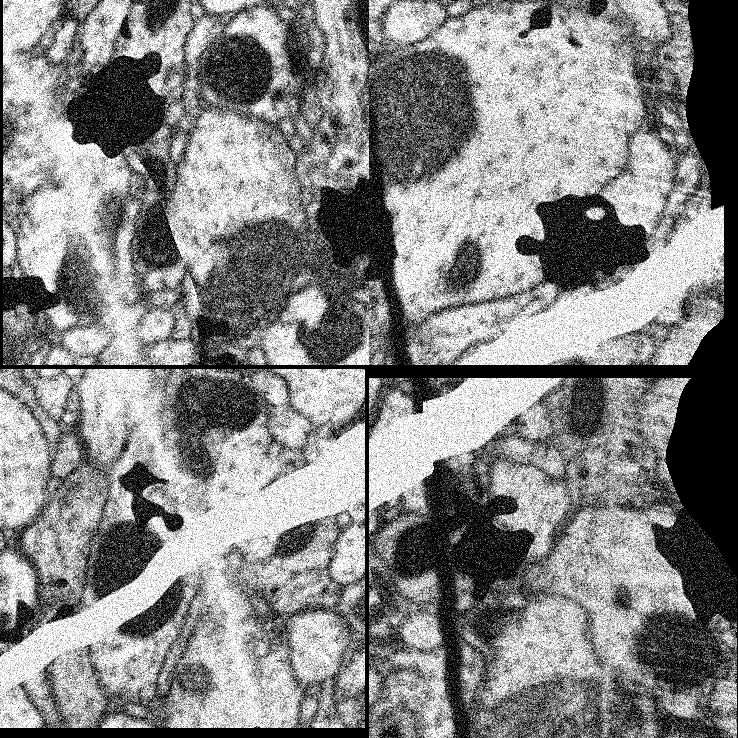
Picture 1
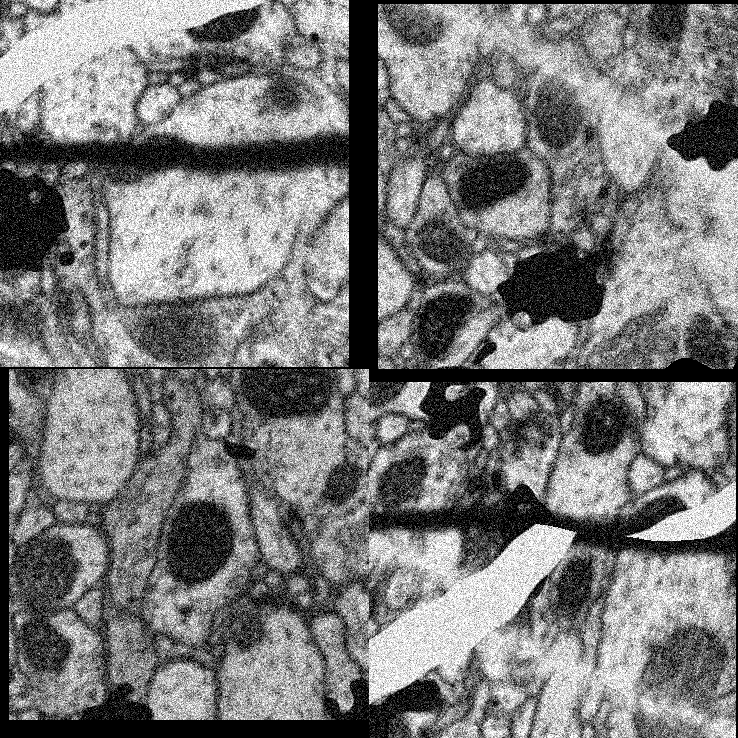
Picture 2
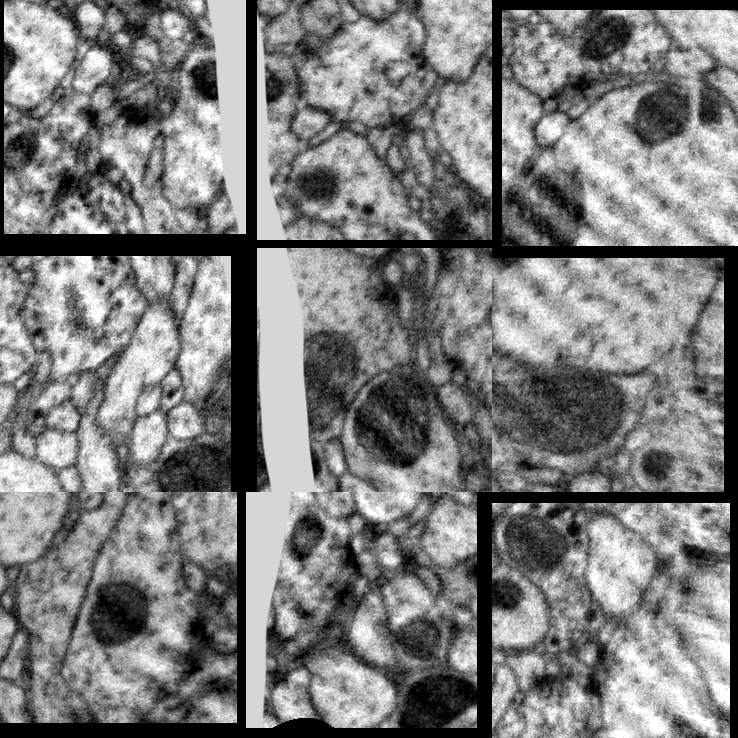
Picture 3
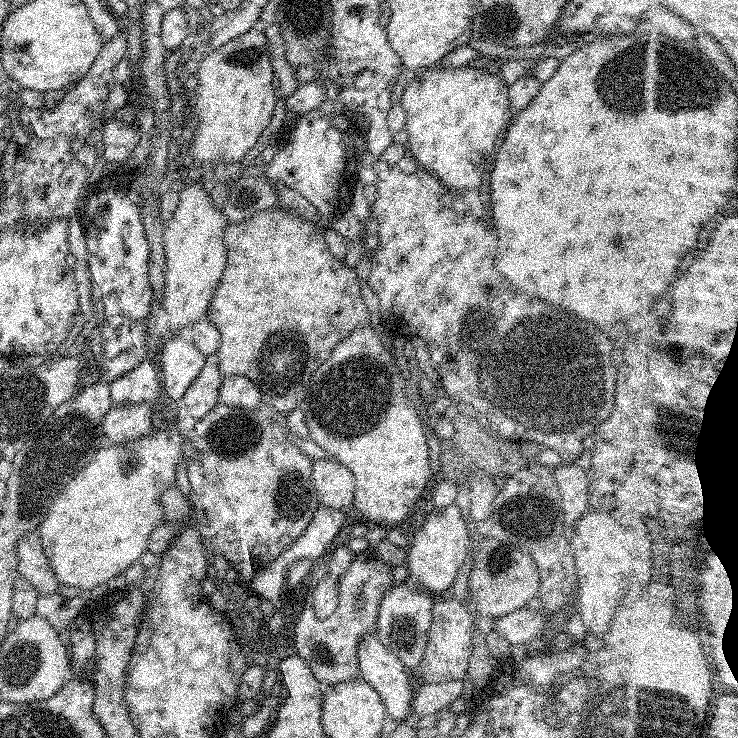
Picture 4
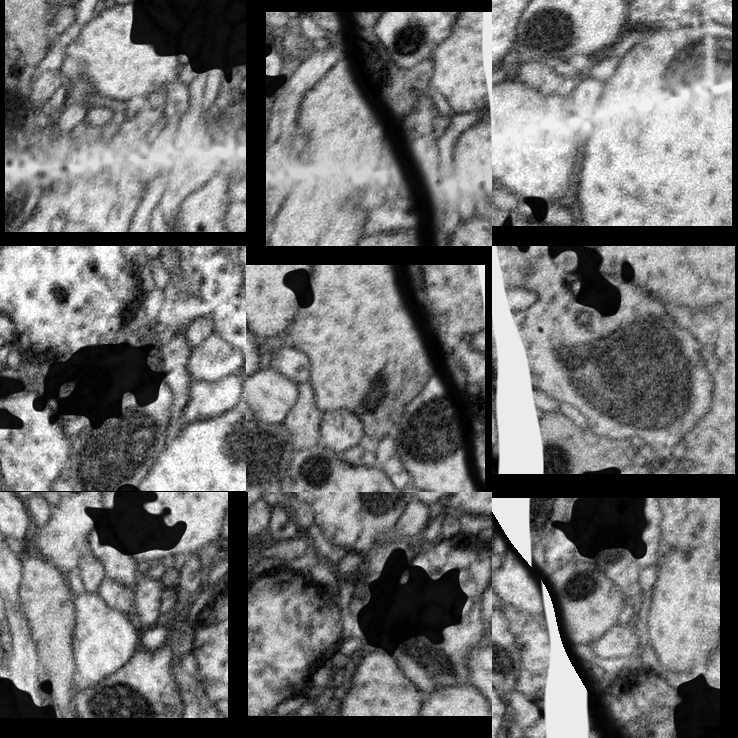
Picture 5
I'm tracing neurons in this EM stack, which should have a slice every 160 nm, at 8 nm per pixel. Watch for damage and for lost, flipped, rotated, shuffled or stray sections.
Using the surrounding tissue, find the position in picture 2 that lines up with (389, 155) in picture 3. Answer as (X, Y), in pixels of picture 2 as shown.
(2, 132)

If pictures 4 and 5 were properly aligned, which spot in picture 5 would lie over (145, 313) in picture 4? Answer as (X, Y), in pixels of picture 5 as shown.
(214, 335)

